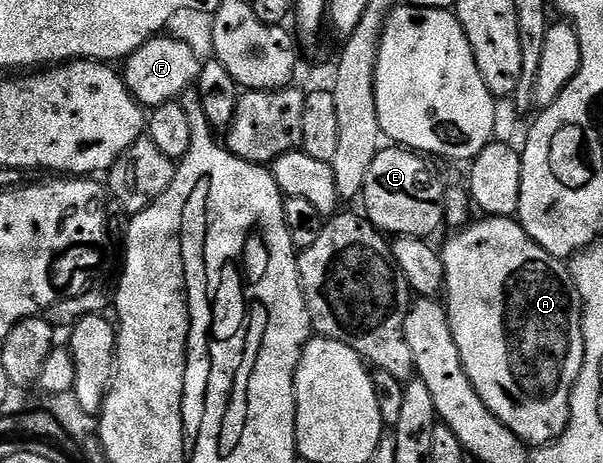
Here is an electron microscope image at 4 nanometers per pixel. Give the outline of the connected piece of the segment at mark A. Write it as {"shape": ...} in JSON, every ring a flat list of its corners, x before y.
{"shape":[[480,219,473,220,463,226,448,242,442,245,442,256,444,258,444,288,448,293,446,308,448,311,448,322,450,331,454,335,454,343,458,343,458,355,462,355,462,367,482,403,490,407,492,414,497,417,514,435,518,435,521,441,532,447,543,447,552,441,557,441,566,431,570,419,570,399,572,398,572,384,578,379,584,362,584,306,580,303,580,296,576,285,572,282,571,268,561,258,550,255,526,231,520,226,516,219]]}

